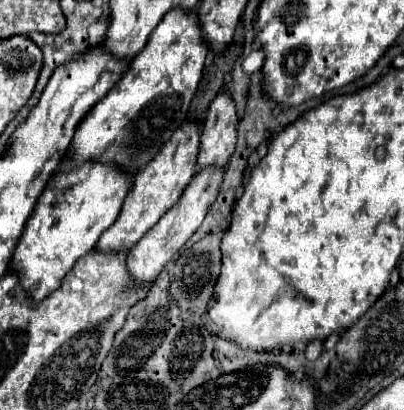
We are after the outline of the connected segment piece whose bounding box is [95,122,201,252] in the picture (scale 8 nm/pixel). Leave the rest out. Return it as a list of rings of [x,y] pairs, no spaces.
[[[183,122],[183,126],[179,130],[175,130],[175,134],[171,136],[171,142],[167,142],[167,146],[163,146],[163,150],[159,152],[159,158],[155,158],[155,162],[151,162],[151,166],[147,166],[147,170],[141,170],[135,176],[133,186],[129,188],[129,194],[125,196],[121,212],[115,220],[115,226],[109,226],[101,234],[101,238],[95,246],[99,252],[131,250],[145,236],[145,232],[151,230],[159,222],[159,218],[179,200],[181,192],[195,176],[199,126],[201,124],[197,124],[197,122]]]

